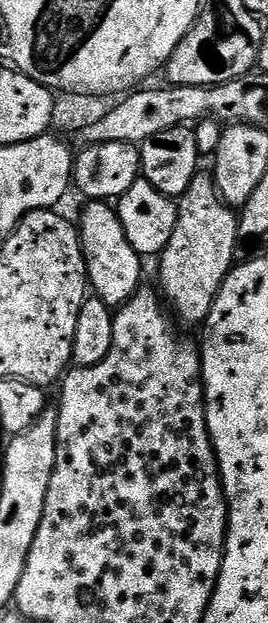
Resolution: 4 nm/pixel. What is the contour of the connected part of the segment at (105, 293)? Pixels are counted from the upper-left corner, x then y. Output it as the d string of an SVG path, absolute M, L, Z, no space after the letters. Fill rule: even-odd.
M88 201L81 211L78 224L80 230L80 246L84 248L84 259L88 262L88 284L95 296L113 307L127 305L136 290L141 288L140 254L130 247L126 239L126 231L122 231L120 216L111 204L103 201Z

